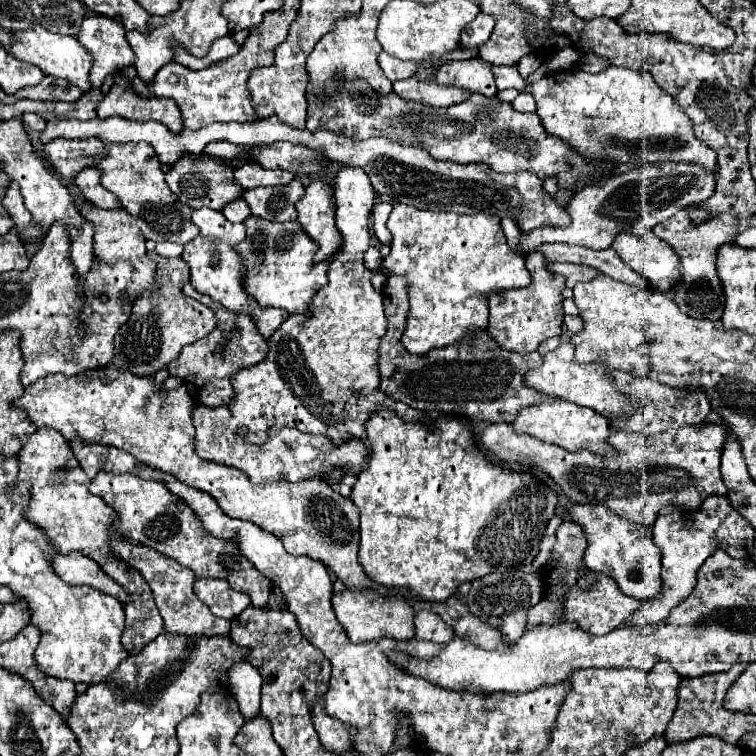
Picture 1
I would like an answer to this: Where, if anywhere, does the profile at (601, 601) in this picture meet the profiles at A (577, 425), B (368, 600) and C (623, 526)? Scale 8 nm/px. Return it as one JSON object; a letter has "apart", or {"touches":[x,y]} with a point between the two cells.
{"A":"apart","B":"apart","C":{"touches":[619,587]}}

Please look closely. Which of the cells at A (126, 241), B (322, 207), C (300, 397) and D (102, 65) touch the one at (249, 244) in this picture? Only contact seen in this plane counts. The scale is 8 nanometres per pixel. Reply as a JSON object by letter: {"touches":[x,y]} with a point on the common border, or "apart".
{"A":"apart","B":{"touches":[314,241]},"C":{"touches":[317,289]},"D":"apart"}

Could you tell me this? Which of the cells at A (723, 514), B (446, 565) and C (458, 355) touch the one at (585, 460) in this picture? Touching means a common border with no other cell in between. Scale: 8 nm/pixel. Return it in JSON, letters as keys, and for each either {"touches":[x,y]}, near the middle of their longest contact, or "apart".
{"A":{"touches":[708,496]},"B":{"touches":[480,445]},"C":{"touches":[501,422]}}

